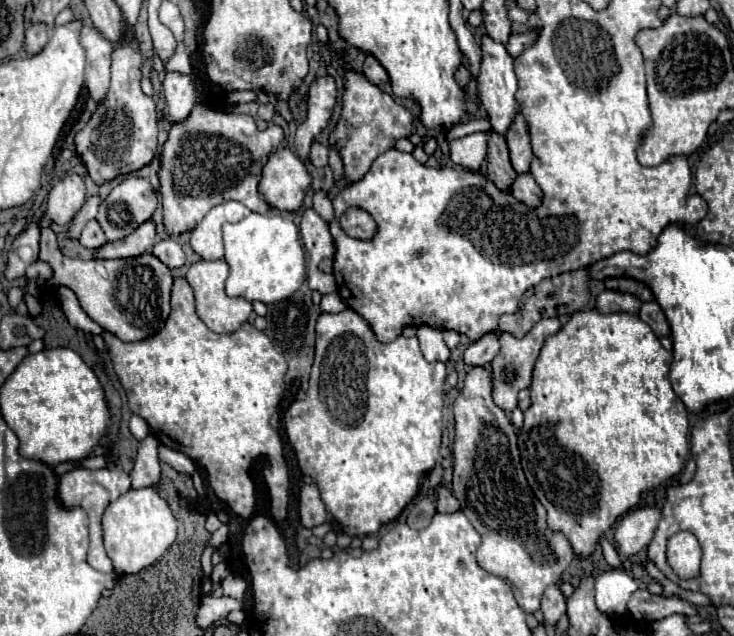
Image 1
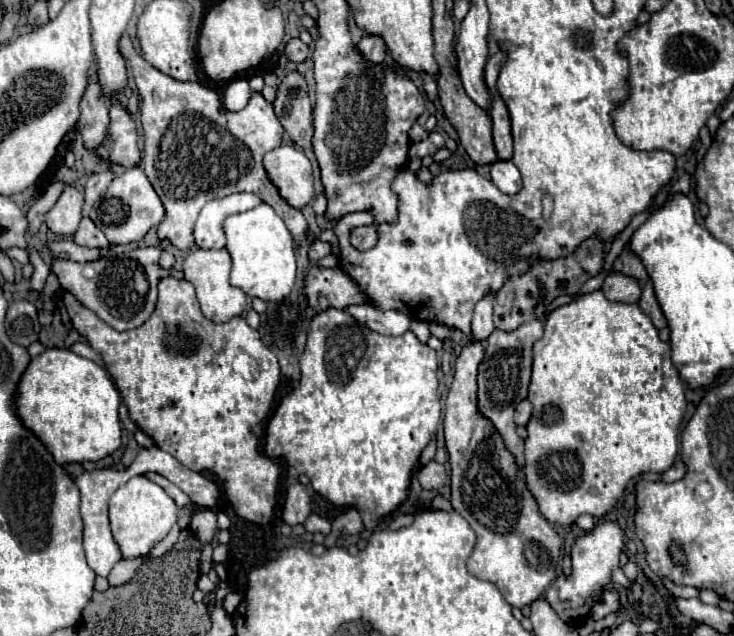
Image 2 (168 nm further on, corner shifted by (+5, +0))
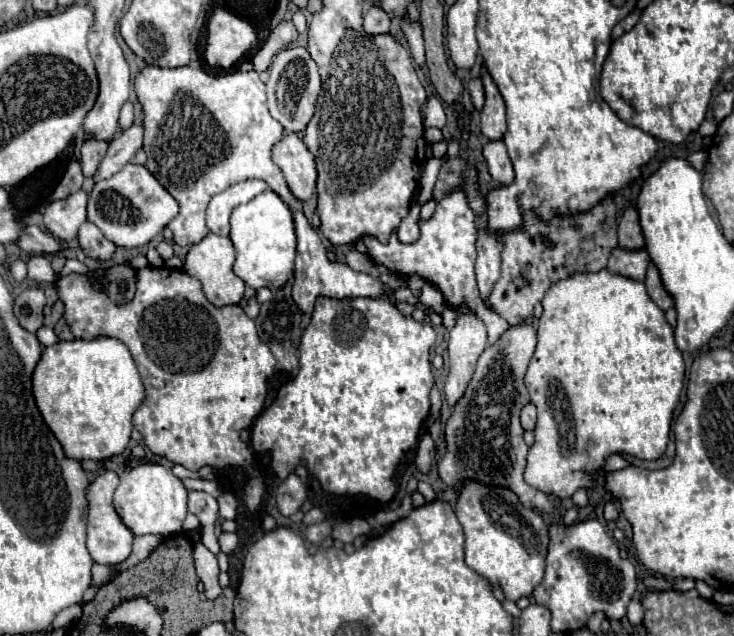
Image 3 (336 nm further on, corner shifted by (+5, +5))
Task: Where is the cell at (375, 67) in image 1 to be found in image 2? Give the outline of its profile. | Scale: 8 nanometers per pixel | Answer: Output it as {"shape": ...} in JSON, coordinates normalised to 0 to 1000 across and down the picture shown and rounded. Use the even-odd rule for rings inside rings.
{"shape":[[[495,55],[495,61],[486,71],[489,83],[495,86],[495,93],[500,99],[508,102],[519,102],[525,93],[525,68],[519,58],[508,58],[508,55]]]}

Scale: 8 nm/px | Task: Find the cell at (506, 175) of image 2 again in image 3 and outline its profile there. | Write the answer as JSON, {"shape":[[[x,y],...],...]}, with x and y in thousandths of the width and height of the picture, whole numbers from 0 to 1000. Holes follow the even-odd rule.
{"shape":[[[685,220],[663,223],[658,230],[658,245],[663,252],[666,274],[672,277],[672,283],[677,283],[683,289],[696,289],[702,283],[699,258],[693,252],[693,242],[691,242],[691,233],[688,233]]]}

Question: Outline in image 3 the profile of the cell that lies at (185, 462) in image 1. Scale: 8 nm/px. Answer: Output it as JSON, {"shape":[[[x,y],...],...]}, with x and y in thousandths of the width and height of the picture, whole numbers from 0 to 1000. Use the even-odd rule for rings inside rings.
{"shape":[[[154,739],[138,742],[119,770],[121,786],[121,821],[119,821],[119,865],[132,887],[162,887],[178,874],[181,865],[181,836],[168,824],[162,808],[154,799],[154,774],[162,761],[162,748]]]}

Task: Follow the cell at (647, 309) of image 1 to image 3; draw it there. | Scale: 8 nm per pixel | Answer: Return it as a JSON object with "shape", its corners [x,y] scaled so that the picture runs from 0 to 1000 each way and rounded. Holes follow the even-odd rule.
{"shape":[[[884,415],[879,447],[881,447],[884,465],[892,472],[892,478],[898,478],[901,487],[909,487],[909,484],[917,481],[917,469],[914,469],[914,462],[906,456],[906,450],[903,450],[903,443],[901,443],[901,434],[898,434],[898,425],[892,421],[892,415]]]}

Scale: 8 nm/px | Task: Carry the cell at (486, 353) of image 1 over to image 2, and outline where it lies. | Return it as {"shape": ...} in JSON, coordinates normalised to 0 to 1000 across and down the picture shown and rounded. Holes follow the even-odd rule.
{"shape":[[[663,464],[647,483],[644,511],[642,511],[642,536],[661,536],[661,533],[666,533],[666,527],[674,520],[669,495],[672,495],[672,467]]]}

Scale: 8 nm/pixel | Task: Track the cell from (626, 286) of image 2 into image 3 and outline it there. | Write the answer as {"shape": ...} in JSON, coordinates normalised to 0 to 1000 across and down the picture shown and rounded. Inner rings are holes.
{"shape":[[[838,390],[838,396],[830,406],[827,421],[838,431],[860,434],[862,440],[876,440],[879,425],[884,418],[887,406],[879,390],[873,393],[851,393],[851,390]]]}

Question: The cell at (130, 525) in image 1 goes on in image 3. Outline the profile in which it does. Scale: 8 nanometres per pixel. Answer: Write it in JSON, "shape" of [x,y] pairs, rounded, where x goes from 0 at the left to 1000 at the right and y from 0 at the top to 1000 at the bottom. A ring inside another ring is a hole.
{"shape":[[[189,730],[176,739],[165,752],[154,789],[165,818],[173,824],[173,830],[178,830],[184,843],[214,840],[228,846],[249,836],[249,818],[255,811],[255,767],[222,730]]]}

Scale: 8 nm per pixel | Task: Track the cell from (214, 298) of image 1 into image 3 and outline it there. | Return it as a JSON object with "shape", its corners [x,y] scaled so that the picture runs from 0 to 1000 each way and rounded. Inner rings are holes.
{"shape":[[[285,365],[274,381],[260,387],[260,393],[252,406],[249,425],[277,447],[279,465],[293,481],[309,481],[309,478],[326,478],[326,472],[331,469],[331,459],[334,459],[334,443],[326,434],[320,434],[317,412],[320,412],[320,390],[317,390],[315,374]]]}

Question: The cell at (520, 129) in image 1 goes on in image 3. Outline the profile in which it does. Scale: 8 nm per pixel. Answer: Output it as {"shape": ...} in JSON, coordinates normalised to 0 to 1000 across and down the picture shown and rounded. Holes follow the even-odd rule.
{"shape":[[[661,104],[655,107],[655,126],[661,135],[661,167],[655,173],[655,208],[666,220],[683,220],[685,211],[691,208],[688,160]]]}

